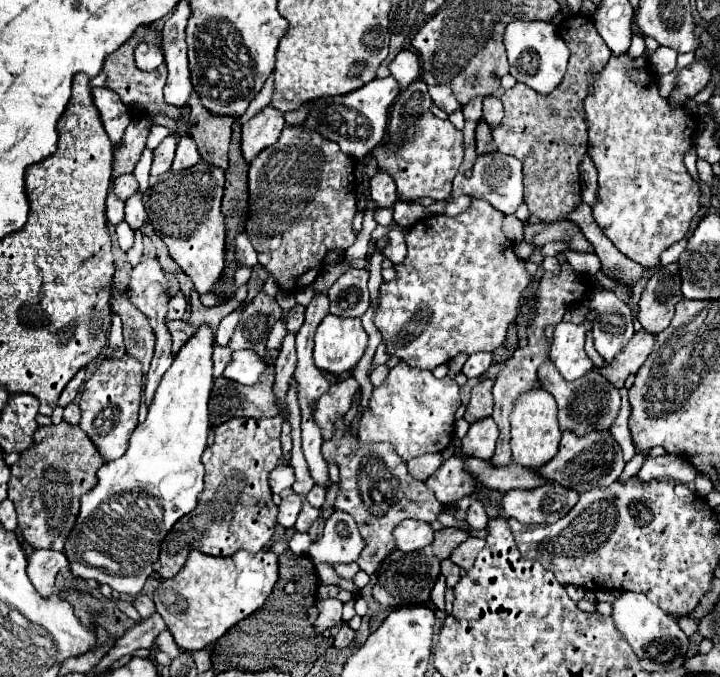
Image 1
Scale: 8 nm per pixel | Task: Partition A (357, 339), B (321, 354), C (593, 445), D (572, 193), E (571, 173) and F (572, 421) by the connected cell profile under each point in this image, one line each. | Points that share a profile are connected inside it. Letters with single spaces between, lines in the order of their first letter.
A B
C
D E
F

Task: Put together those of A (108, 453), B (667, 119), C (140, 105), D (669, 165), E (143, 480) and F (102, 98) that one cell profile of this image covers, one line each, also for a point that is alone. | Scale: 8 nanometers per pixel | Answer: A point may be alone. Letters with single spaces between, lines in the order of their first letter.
A
B D
C
E
F

